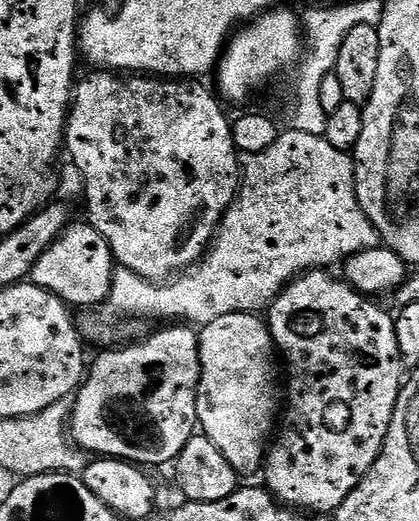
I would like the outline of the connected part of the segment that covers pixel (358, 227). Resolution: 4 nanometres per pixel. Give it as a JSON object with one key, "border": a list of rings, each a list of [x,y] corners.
{"border":[[[285,128],[280,137],[266,147],[266,151],[247,154],[241,160],[240,180],[243,184],[238,193],[242,201],[244,197],[244,217],[248,221],[240,225],[239,208],[229,209],[208,252],[204,254],[204,260],[167,283],[147,281],[130,269],[117,268],[112,274],[107,308],[121,313],[119,316],[124,319],[172,317],[168,319],[183,319],[196,327],[209,325],[214,323],[214,319],[222,319],[222,315],[231,313],[260,315],[271,306],[288,282],[309,271],[332,267],[328,265],[339,266],[355,253],[381,244],[378,231],[358,201],[353,158],[345,150],[334,147],[325,137]]]}

